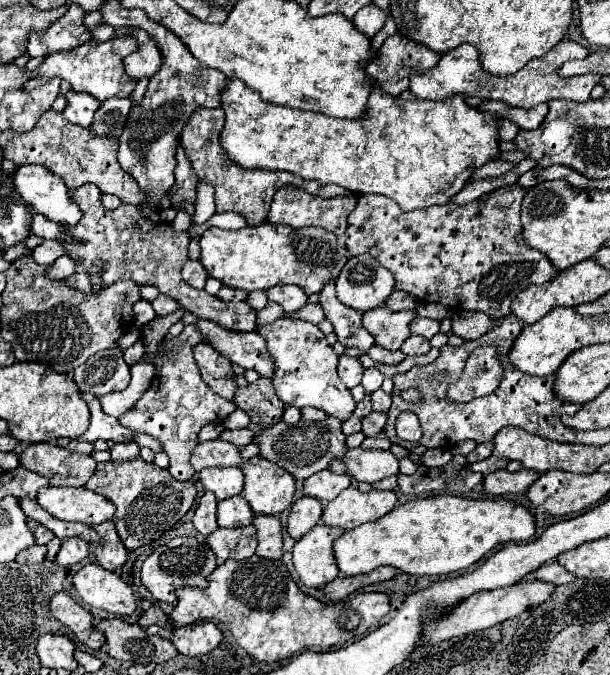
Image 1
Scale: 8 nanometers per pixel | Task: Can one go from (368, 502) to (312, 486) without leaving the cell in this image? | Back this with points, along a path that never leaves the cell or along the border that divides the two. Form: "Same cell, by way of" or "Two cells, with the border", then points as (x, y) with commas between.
Two cells, with the border (325, 504), (328, 504), (330, 501), (333, 501), (342, 491), (344, 491), (344, 489), (347, 489), (351, 485), (351, 483)

